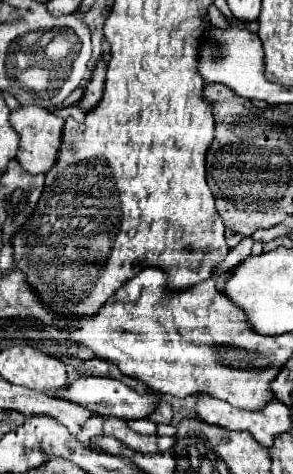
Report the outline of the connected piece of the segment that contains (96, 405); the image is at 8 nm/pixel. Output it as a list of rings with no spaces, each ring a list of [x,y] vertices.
[[[82,376],[78,380],[74,380],[72,384],[68,384],[66,388],[56,390],[58,398],[64,398],[68,402],[80,404],[84,408],[88,408],[90,412],[102,414],[102,416],[116,416],[116,418],[146,418],[154,408],[156,408],[156,400],[148,394],[138,394],[136,390],[128,388],[126,384],[118,382],[118,380],[110,380],[110,378],[94,378],[94,376]]]

